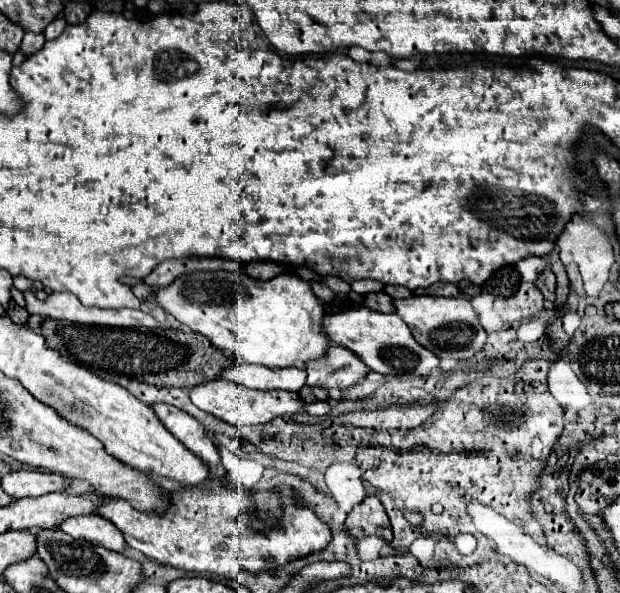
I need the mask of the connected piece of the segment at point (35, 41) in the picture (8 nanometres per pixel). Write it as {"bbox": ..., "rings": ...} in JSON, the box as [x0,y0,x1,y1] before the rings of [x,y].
{"bbox":[20,33,45,54],"rings":[[[25,33],[25,37],[20,45],[20,50],[24,54],[33,54],[43,47],[45,43],[45,35],[37,35],[37,33]]]}

